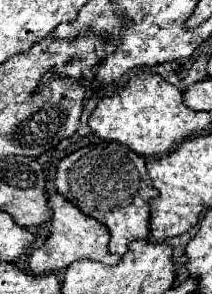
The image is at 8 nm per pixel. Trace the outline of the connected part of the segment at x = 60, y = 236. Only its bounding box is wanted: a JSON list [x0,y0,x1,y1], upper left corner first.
[29,190,121,274]

